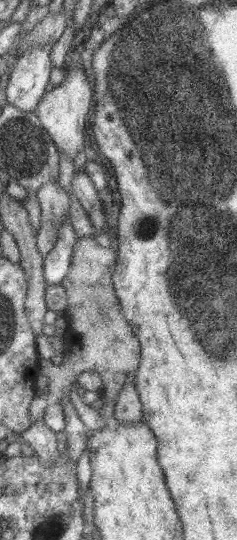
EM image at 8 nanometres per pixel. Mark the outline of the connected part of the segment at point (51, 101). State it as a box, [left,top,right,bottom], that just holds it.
[36,61,94,159]

